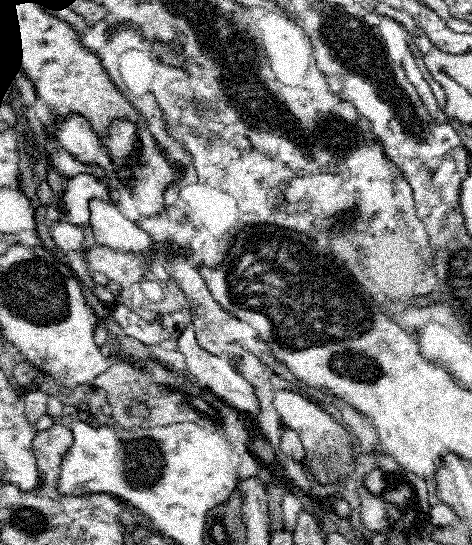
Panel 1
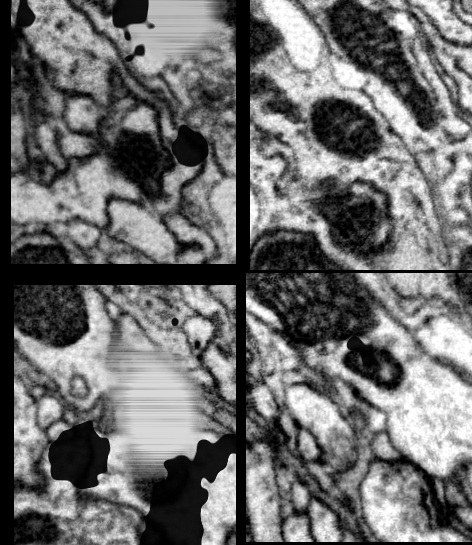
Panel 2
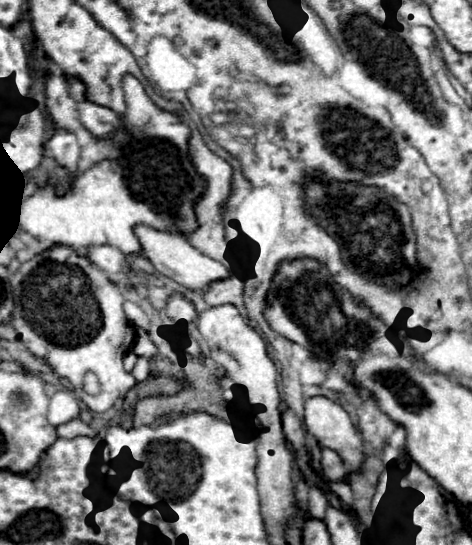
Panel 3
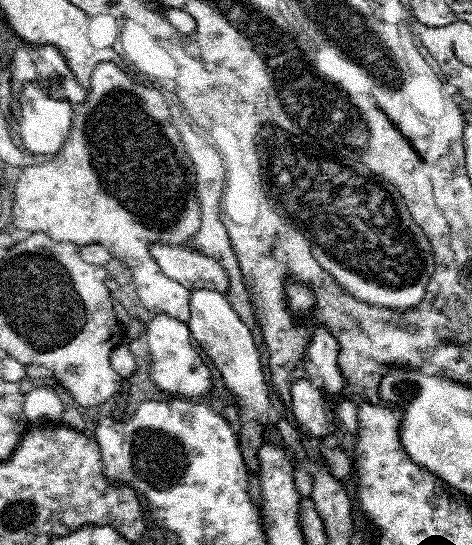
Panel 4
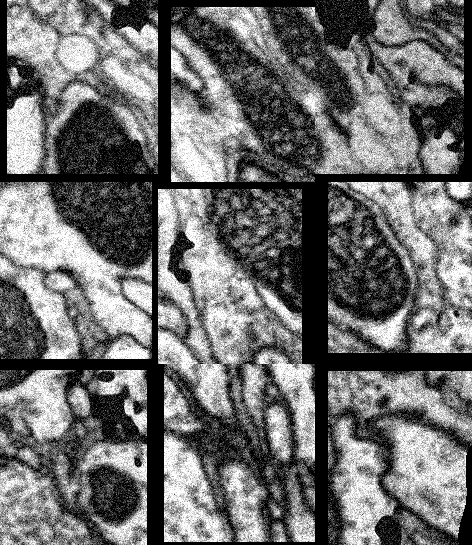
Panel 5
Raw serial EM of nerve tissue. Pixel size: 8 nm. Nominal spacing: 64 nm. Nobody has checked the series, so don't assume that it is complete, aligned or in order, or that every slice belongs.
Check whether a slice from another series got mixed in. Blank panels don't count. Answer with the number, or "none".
none

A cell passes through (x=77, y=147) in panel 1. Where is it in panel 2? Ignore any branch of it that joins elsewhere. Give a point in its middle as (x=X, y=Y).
(x=83, y=115)

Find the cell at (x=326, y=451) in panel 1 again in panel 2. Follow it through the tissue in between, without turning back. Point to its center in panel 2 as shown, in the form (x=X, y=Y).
(x=313, y=411)

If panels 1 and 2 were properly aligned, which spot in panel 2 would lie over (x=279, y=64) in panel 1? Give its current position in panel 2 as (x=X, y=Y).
(x=293, y=61)

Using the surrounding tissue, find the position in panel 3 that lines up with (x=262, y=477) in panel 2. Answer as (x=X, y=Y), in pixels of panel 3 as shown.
(x=279, y=492)

